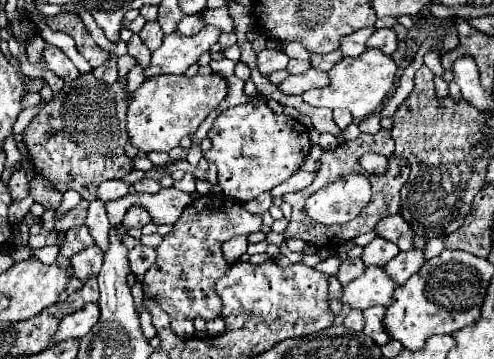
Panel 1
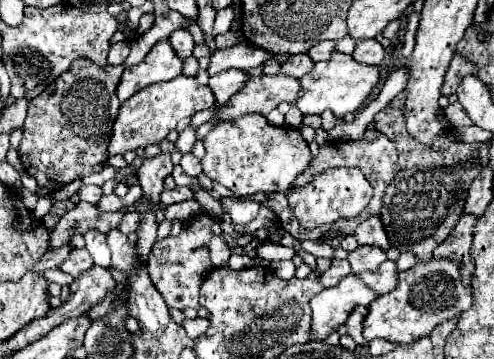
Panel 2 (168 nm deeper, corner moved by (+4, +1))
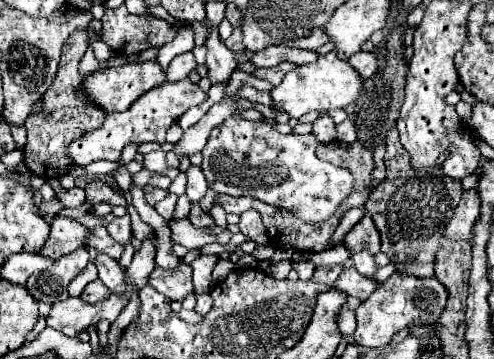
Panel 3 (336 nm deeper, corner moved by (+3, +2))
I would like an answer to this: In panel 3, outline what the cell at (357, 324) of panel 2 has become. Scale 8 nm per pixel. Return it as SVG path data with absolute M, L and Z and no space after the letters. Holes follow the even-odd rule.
M349 296L349 300L343 304L343 308L341 308L339 316L337 316L339 330L341 330L341 334L347 336L347 338L351 338L353 332L355 332L355 324L357 324L357 320L355 320L355 308L357 308L359 304L361 304L361 300Z

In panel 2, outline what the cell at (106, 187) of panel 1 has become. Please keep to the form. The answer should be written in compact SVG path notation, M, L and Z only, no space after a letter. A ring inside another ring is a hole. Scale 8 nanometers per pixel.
M82 185L78 189L78 197L80 201L88 201L88 203L98 203L100 197L102 197L102 189L98 185Z

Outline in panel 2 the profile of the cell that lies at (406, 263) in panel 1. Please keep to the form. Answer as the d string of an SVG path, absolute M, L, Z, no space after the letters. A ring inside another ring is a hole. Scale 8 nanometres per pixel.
M384 261L380 265L380 269L376 271L368 271L368 273L360 273L358 275L364 285L368 285L374 293L378 295L384 295L392 289L396 289L396 279L398 279L398 271L396 271L396 263L394 261Z

